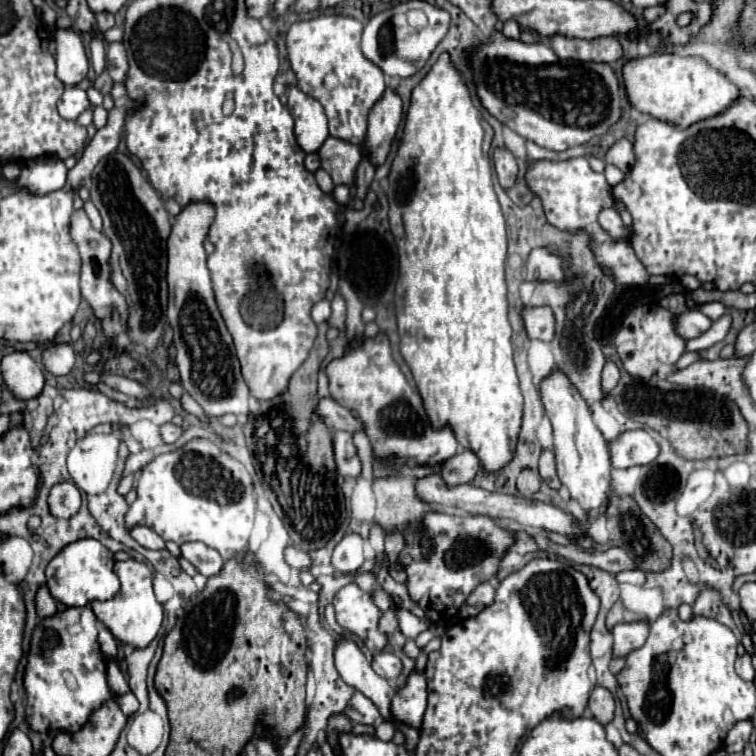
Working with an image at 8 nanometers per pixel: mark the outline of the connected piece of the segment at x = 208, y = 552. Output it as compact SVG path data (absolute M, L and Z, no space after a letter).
M184 542L180 546L180 552L204 576L214 576L224 566L222 556L202 542Z

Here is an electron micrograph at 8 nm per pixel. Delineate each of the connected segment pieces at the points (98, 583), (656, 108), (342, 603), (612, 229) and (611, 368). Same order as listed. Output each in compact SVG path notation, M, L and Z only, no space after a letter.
M78 540L76 544L68 544L60 556L52 558L52 564L46 568L46 584L52 598L64 606L86 606L94 600L110 600L120 590L120 582L112 572L112 566L112 552L108 552L98 540Z
M654 52L650 56L626 62L622 78L628 102L636 110L680 128L690 128L696 122L714 118L742 98L740 88L728 76L708 66L700 56Z
M356 584L344 586L334 596L332 604L336 608L338 624L348 632L358 634L368 650L382 650L388 644L388 638L378 630L378 618L382 612Z
M614 206L604 208L604 210L598 214L598 222L600 222L600 226L602 226L612 238L630 236L630 230L622 224L622 218L620 218L620 214L616 212Z
M606 362L604 370L602 370L602 388L604 388L604 394L608 394L618 384L618 378L620 378L620 374L618 374L616 364Z

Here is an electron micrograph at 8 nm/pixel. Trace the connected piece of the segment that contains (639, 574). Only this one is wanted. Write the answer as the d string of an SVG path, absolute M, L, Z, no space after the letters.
M627 570L616 575L619 582L627 582L631 584L643 585L646 581L646 574L643 571Z

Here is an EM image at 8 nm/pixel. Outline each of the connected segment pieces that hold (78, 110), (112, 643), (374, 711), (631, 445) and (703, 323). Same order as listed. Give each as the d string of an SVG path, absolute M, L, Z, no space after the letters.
M68 86L58 100L58 112L66 120L76 120L86 108L90 108L90 102L86 98L86 92L78 86Z
M108 628L100 630L98 642L100 642L100 648L102 648L102 652L104 652L106 658L114 658L116 656L116 638L110 634Z
M356 692L356 694L352 696L350 706L344 710L344 714L346 714L352 722L356 722L356 724L368 724L368 726L374 726L374 724L378 724L378 722L382 720L382 716L380 716L378 708L374 706L374 702L368 700L368 698L366 698L364 694L360 694L360 692Z
M630 430L612 442L610 452L614 468L630 468L652 464L660 454L660 446L646 430Z
M686 310L676 316L674 328L676 328L678 336L682 336L684 340L690 340L690 338L696 338L702 332L706 332L710 328L710 324L712 324L712 320L708 316L704 316L702 312Z

